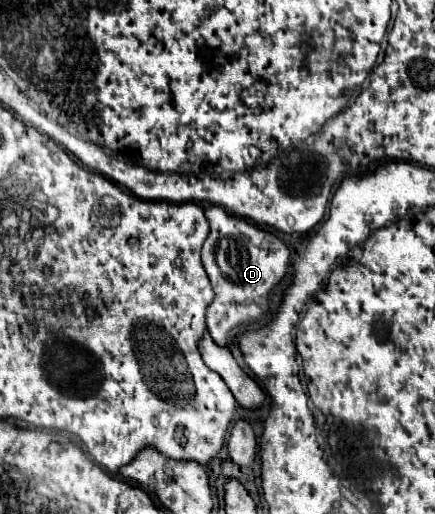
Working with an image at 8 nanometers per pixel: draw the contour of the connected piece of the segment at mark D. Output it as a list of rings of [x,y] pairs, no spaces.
[[[212,205],[204,213],[210,223],[210,235],[202,247],[202,265],[214,289],[214,301],[206,309],[206,325],[212,339],[224,347],[234,327],[252,325],[268,313],[268,293],[284,279],[290,265],[290,251],[270,231],[228,215],[222,207]]]

